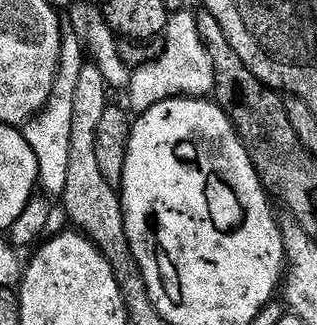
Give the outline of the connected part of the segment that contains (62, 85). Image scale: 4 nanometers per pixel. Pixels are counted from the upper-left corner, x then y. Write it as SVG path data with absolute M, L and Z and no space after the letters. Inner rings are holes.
M68 21L62 23L62 38L58 51L58 76L54 79L54 88L48 97L45 107L25 124L24 134L32 153L36 153L38 166L38 187L47 196L60 197L68 185L68 157L72 150L72 104L76 102L76 80L84 65L82 59L84 39Z

